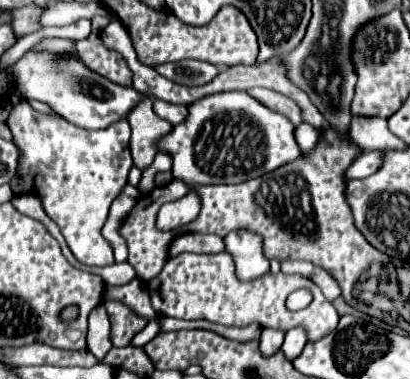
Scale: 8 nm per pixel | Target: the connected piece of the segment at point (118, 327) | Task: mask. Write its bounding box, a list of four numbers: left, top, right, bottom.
[105,301,147,347]

